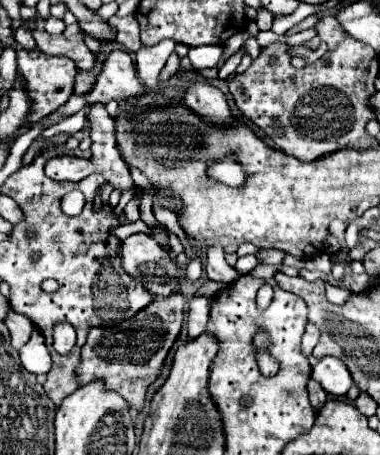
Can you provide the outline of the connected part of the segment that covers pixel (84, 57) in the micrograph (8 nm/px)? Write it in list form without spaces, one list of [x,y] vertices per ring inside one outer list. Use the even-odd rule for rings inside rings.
[[[34,17],[24,24],[33,30],[35,43],[43,53],[69,57],[75,61],[77,69],[81,69],[81,71],[89,71],[93,67],[93,53],[83,43],[83,33],[79,31],[79,25],[69,25],[69,27],[65,27],[63,33],[49,35],[49,33],[39,33]]]

